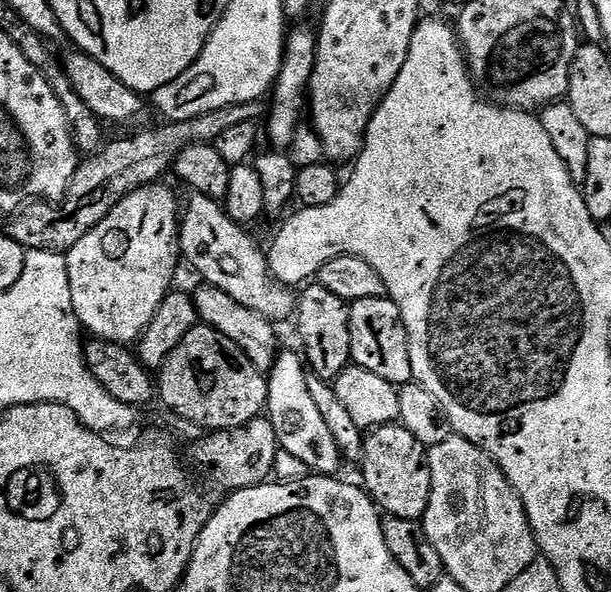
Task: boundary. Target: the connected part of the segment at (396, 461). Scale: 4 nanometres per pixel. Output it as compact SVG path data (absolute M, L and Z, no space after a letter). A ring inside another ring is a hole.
M398 422L387 423L384 427L372 427L366 432L361 460L361 483L380 512L422 520L431 492L431 470L427 452L428 448Z

